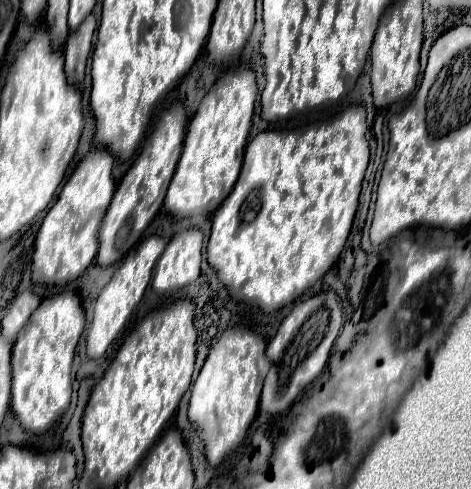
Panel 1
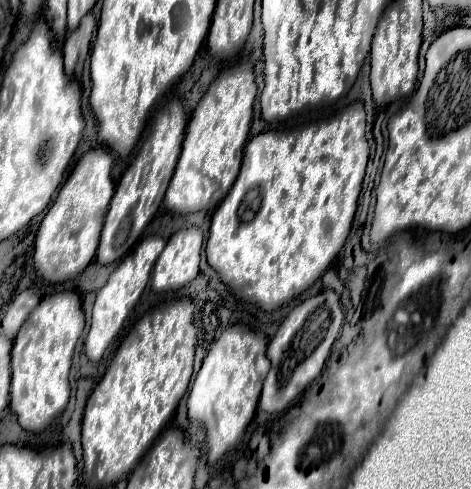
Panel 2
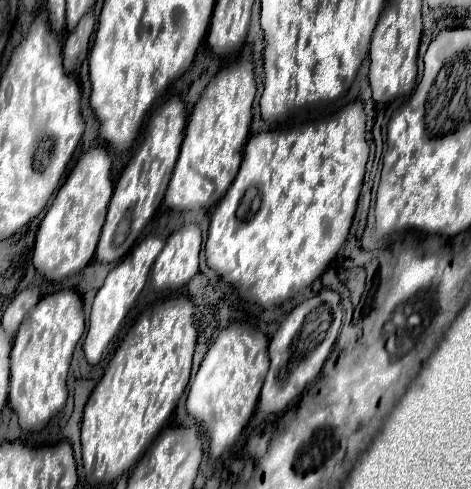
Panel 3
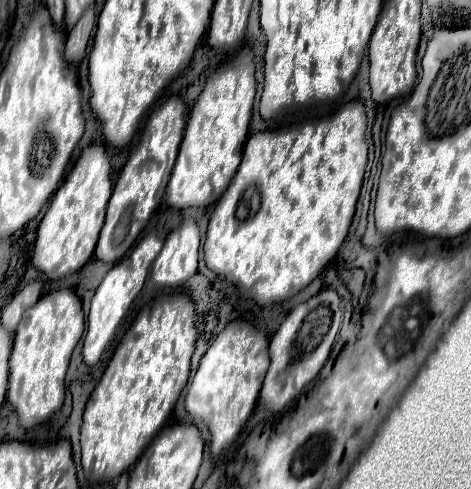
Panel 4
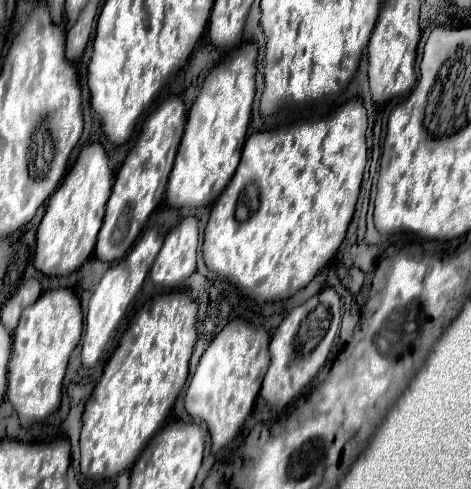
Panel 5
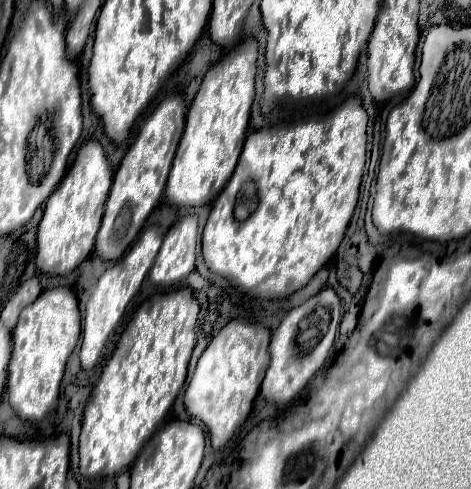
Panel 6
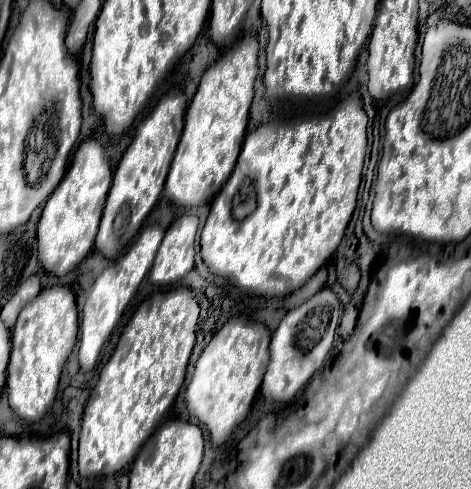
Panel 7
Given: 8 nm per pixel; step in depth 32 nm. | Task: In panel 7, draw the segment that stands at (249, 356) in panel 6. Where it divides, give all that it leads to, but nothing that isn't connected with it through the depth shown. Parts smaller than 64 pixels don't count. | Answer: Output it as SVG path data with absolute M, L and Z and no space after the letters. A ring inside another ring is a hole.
M236 316L216 332L216 336L198 358L194 376L186 388L184 398L188 412L196 416L202 424L206 424L214 448L222 446L234 432L234 428L248 416L252 400L268 368L268 344L270 330L264 324Z

